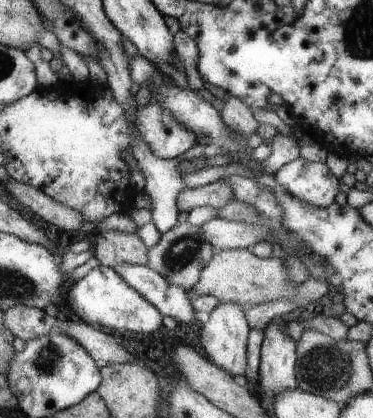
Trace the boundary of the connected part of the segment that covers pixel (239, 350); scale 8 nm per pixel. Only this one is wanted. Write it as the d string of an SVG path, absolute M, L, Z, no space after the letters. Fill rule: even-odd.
M221 302L211 312L210 316L204 318L199 337L206 356L209 356L218 368L225 370L230 376L241 381L251 378L249 364L247 363L247 344L250 329L248 317L241 305Z

